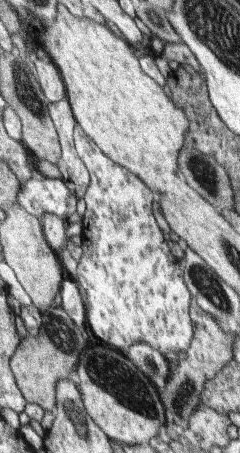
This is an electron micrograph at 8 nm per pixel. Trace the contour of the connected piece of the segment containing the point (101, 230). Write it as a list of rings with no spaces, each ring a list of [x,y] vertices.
[[[76,124],[73,143],[78,157],[90,174],[90,185],[84,199],[86,210],[83,216],[81,249],[83,254],[76,267],[73,278],[82,294],[82,301],[87,311],[87,324],[95,335],[114,345],[120,350],[139,342],[153,346],[161,353],[186,351],[193,340],[193,321],[189,319],[191,295],[181,277],[181,267],[171,255],[169,245],[163,237],[163,231],[157,227],[151,203],[153,193],[137,174],[119,165],[112,158],[102,153],[102,148],[86,131]]]

